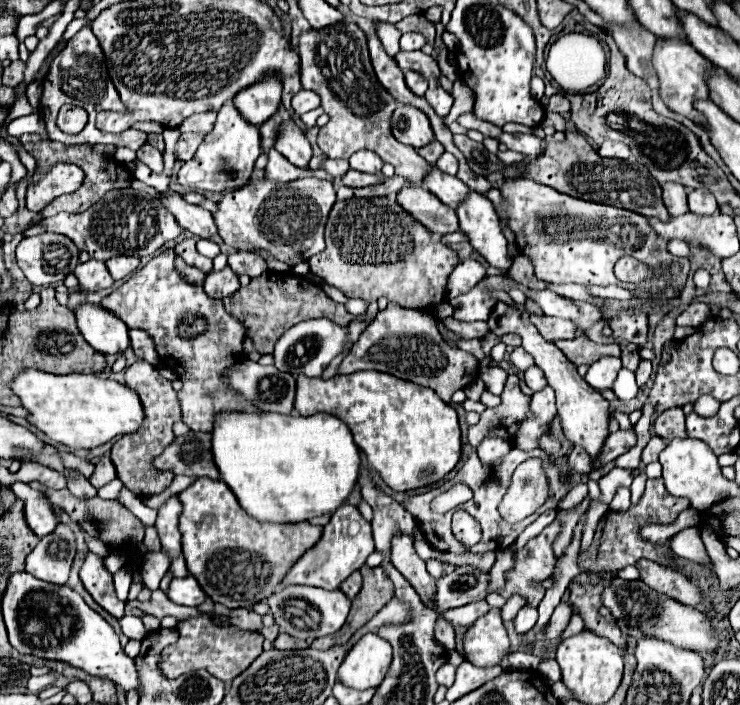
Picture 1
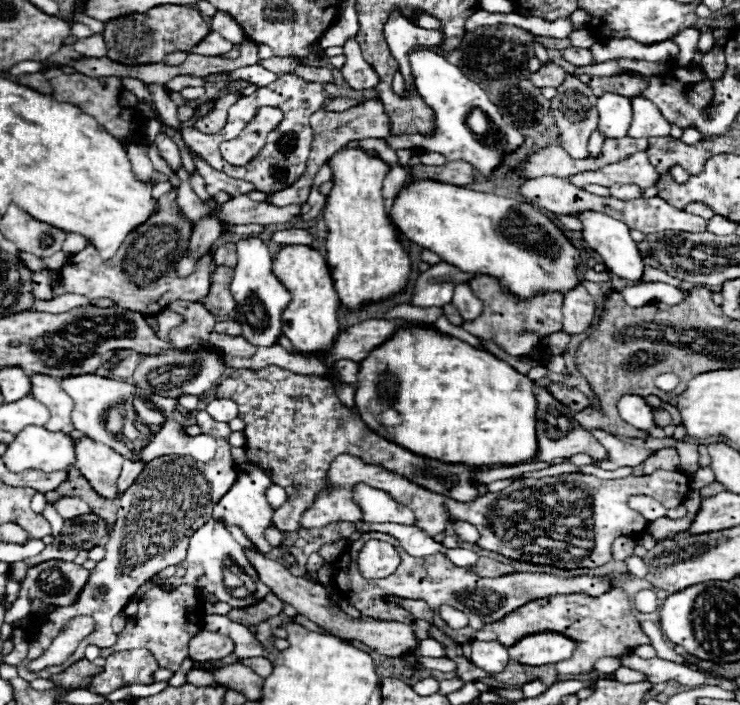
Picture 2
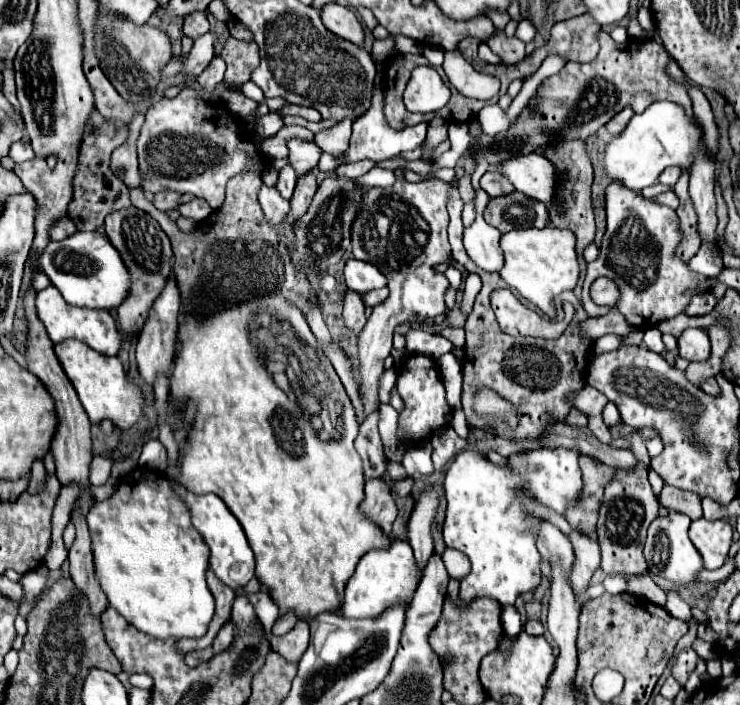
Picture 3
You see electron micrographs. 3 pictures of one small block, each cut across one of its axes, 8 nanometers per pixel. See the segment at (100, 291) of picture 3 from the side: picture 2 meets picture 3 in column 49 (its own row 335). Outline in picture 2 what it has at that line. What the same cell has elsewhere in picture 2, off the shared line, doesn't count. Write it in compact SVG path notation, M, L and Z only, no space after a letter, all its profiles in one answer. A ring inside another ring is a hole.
M250 236L250 238L238 240L236 256L238 256L238 262L234 266L230 292L236 300L236 314L242 314L238 316L242 334L258 346L274 344L278 340L278 334L282 332L280 316L282 316L282 310L290 302L290 292L284 288L282 282L278 282L278 276L272 270L272 256L268 252L268 246L260 238Z

